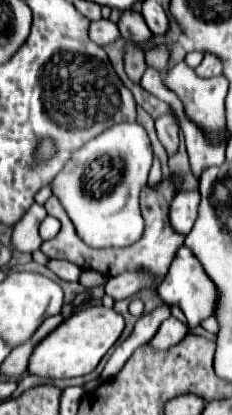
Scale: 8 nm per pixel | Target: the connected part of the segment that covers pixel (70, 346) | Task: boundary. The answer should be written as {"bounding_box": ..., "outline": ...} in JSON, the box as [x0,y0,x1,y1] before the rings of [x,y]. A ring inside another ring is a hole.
{"bounding_box":[27,307,125,379],"outline":[[[85,307],[73,313],[67,321],[63,321],[57,329],[53,329],[45,339],[41,339],[31,351],[27,371],[31,375],[39,375],[45,379],[67,379],[81,377],[91,373],[101,357],[113,347],[125,327],[123,317],[115,309],[107,307]]]}

